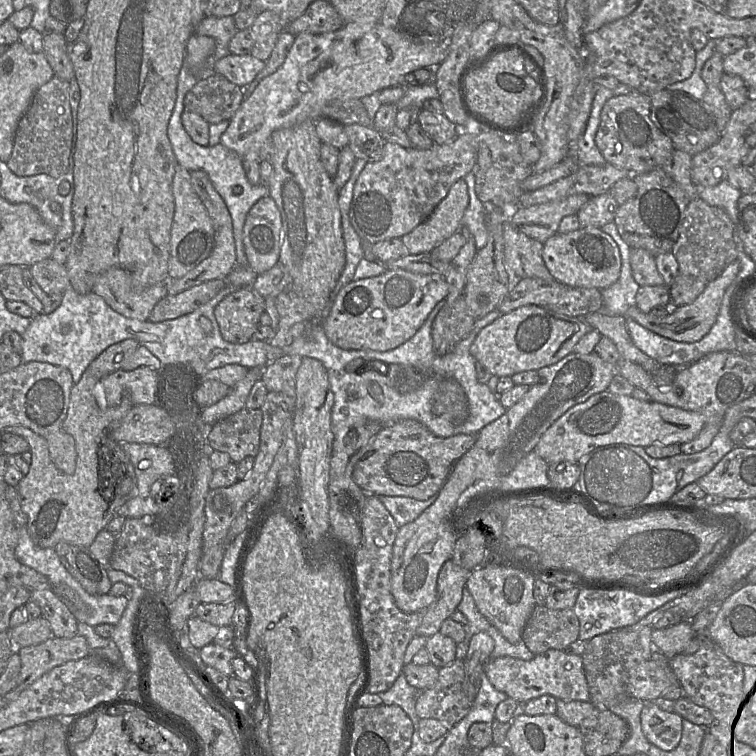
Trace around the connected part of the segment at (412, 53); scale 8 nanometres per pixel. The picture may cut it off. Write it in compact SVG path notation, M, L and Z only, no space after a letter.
M380 21L348 22L338 30L322 34L300 33L295 36L283 64L273 74L263 78L252 94L241 103L230 119L228 128L221 135L220 143L241 158L249 153L256 153L261 157L264 146L275 130L321 118L323 107L333 100L361 99L384 88L396 86L406 74L419 68L437 67L447 55L448 42L413 43Z

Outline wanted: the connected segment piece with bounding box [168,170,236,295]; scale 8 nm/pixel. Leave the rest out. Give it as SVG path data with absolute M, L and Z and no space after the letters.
M203 170L190 171L190 178L194 191L202 201L209 217L212 220L214 228L214 245L210 255L196 267L190 270L186 275L175 280L168 280L168 295L176 295L184 290L209 280L225 278L232 271L236 264L232 219L223 198L213 186L207 173Z

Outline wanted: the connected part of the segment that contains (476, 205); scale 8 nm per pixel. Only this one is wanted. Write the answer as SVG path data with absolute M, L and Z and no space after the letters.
M469 172L463 178L468 186L469 204L461 221L461 226L466 227L473 235L477 250L482 249L488 238L485 221L485 205L475 192L475 174Z

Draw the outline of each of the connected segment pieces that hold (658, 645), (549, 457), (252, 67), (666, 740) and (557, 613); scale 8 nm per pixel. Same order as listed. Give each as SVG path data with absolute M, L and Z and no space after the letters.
M682 621L665 629L653 630L651 634L653 647L668 659L682 654L693 638L691 621Z
M605 390L568 409L542 435L534 451L548 464L578 463L583 455L612 443L643 448L654 444L684 444L693 440L704 425L705 417L700 413Z
M229 54L213 64L214 74L225 76L230 82L244 89L265 67L265 62L258 58L247 55Z
M652 701L644 702L640 719L646 739L661 750L675 749L682 735L682 717L661 710Z
M536 605L522 632L527 648L539 655L547 650L565 650L579 637L580 623L572 609L552 610Z

